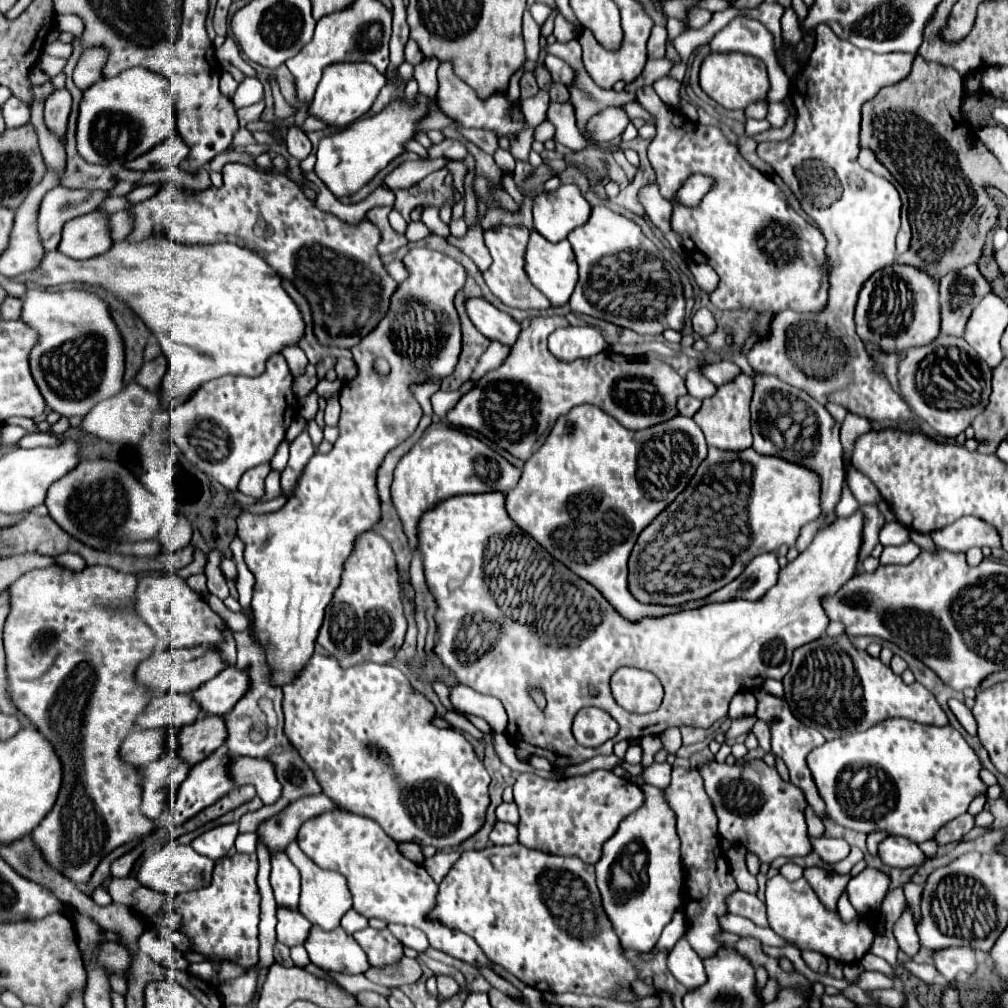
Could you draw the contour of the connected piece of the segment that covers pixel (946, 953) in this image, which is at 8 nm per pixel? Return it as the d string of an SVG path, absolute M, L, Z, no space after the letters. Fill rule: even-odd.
M943 948L935 952L935 966L945 976L947 982L953 982L959 972L973 974L977 970L973 948Z

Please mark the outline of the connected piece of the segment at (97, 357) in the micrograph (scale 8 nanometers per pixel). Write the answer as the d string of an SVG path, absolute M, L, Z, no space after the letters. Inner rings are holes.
M33 288L33 290L27 290L25 294L25 300L23 300L23 314L21 314L21 320L29 326L33 326L37 332L39 332L39 342L35 344L35 348L31 350L31 374L33 374L33 380L45 400L45 404L59 412L61 416L85 416L85 412L89 412L93 408L93 404L117 394L121 388L123 388L123 368L125 368L125 346L121 344L121 334L117 332L117 324L113 324L113 318L109 316L109 306L93 292L85 292L85 290L63 290L63 292L49 292L49 290L39 290L39 288Z

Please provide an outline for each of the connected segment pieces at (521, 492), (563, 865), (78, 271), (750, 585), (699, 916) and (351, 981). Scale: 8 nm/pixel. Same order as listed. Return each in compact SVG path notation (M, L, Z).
M577 406L555 422L545 444L525 462L519 484L507 494L507 512L511 520L531 534L553 558L567 564L569 570L599 588L601 594L627 620L643 618L643 604L633 598L627 586L627 560L633 544L639 532L645 530L677 498L679 492L683 492L697 466L707 456L703 432L691 418L685 416L675 416L671 422L655 424L645 432L641 430L639 440L637 434L639 432L623 428L615 418L597 406Z
M521 844L487 846L483 850L463 852L439 884L437 904L429 916L447 928L469 934L489 960L543 994L573 992L617 1002L639 1000L631 988L639 978L639 970L623 956L619 936L613 932L613 924L609 924L609 916L605 916L605 910L601 908L595 868L577 856L545 854Z
M147 238L143 242L115 242L113 248L89 260L73 260L61 252L45 252L39 266L33 272L23 274L23 282L35 282L43 288L59 286L67 282L99 284L111 290L119 300L137 312L149 324L157 336L162 354L169 360L171 370L163 382L161 408L169 408L171 400L195 392L203 382L221 378L225 374L259 376L265 372L265 362L273 354L281 354L283 348L299 344L305 336L305 320L297 304L281 286L281 278L269 264L247 248L235 244L207 244L207 246L183 246L169 238Z
M759 554L747 564L747 568L741 572L741 576L737 576L723 590L709 594L705 600L699 600L699 604L703 606L707 602L727 602L731 598L759 600L777 582L777 574L779 574L777 556Z
M673 768L673 780L665 790L665 798L677 814L677 834L681 838L681 856L687 870L685 900L683 900L687 932L683 938L689 940L691 948L701 958L707 958L721 948L721 944L715 940L715 934L721 932L719 916L727 912L725 898L737 890L737 884L731 876L725 854L721 850L721 838L717 832L717 814L713 812L713 802L709 800L703 788L701 774L695 768L691 770Z
M326 971L334 980L336 980L340 985L342 985L346 991L357 995L363 990L375 991L385 998L390 996L390 989L387 987L379 986L372 983L364 975L350 975L343 973L336 973L332 971Z

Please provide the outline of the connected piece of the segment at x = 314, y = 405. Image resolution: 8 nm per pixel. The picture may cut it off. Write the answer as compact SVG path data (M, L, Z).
M311 392L309 396L305 396L305 398L299 400L299 404L301 404L301 416L303 416L307 422L313 420L319 410L318 399L319 396L317 396L317 392Z

